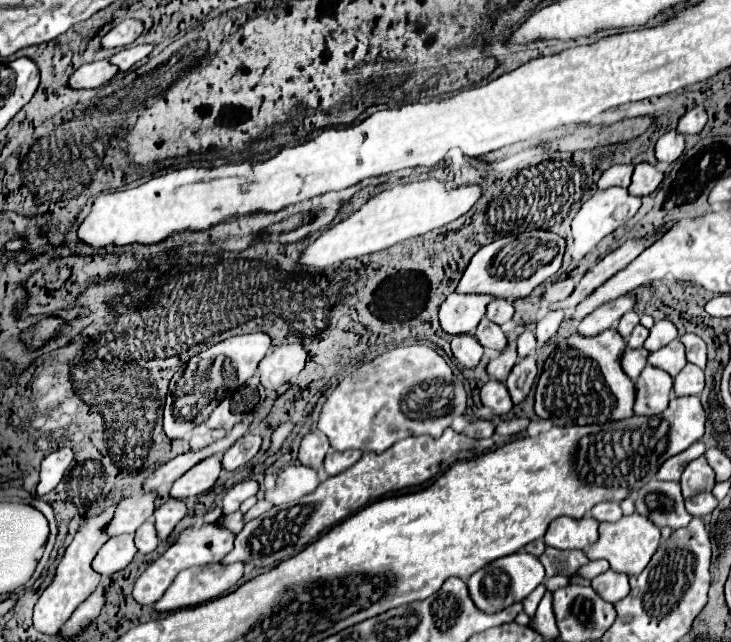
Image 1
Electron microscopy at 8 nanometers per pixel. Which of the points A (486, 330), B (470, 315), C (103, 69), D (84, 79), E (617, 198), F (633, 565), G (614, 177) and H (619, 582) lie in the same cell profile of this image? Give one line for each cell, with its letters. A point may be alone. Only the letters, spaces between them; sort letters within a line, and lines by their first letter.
A
B
C D
E
F
G
H

